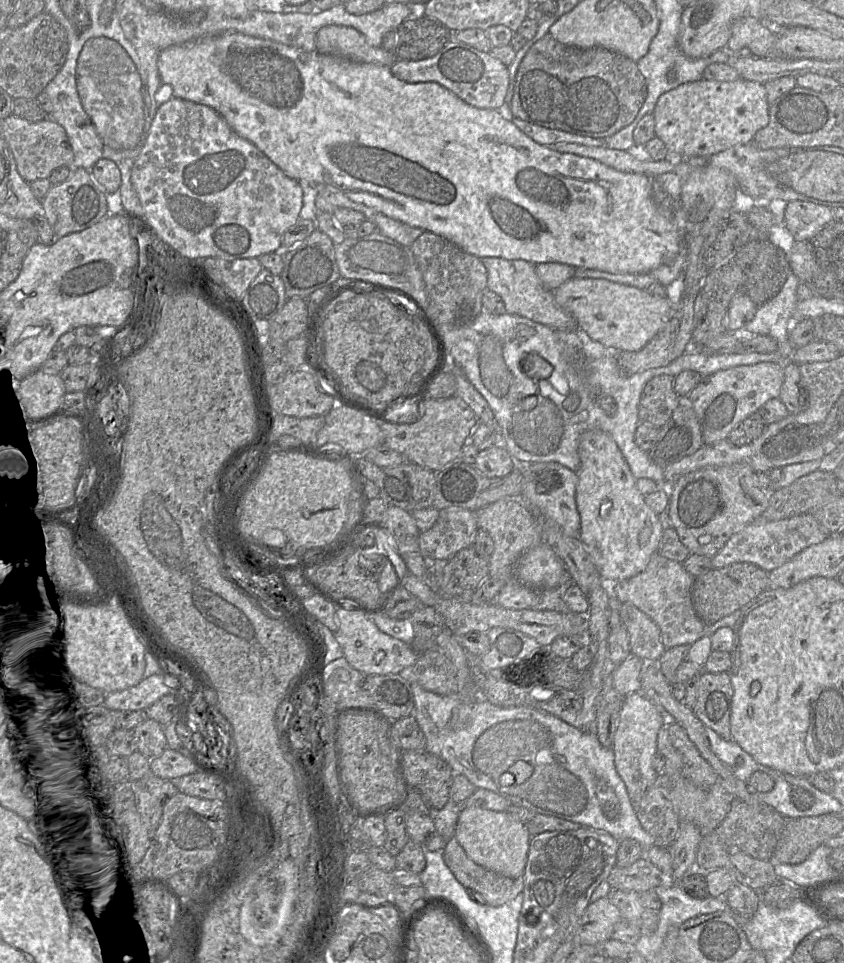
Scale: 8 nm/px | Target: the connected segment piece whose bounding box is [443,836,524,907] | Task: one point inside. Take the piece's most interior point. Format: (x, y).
(496, 890)

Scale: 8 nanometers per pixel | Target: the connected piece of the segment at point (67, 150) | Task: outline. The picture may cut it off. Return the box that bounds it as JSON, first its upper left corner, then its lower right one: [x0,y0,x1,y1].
[2,114,73,183]

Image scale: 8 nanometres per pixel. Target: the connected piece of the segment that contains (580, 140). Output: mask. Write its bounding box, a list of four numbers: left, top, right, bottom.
[512,118,606,146]

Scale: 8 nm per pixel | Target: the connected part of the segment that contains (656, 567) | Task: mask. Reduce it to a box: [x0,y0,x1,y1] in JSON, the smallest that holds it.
[610,552,707,649]

